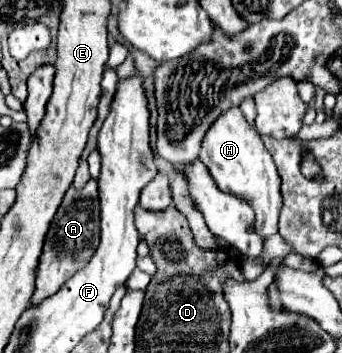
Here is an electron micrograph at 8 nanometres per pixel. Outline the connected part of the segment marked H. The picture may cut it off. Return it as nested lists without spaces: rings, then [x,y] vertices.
[[[229,108],[223,112],[207,130],[199,160],[209,168],[211,176],[217,180],[217,186],[227,192],[247,200],[255,210],[255,232],[264,239],[278,232],[279,210],[281,210],[281,190],[279,190],[279,174],[273,164],[271,154],[263,146],[259,132],[245,120],[239,108]]]

